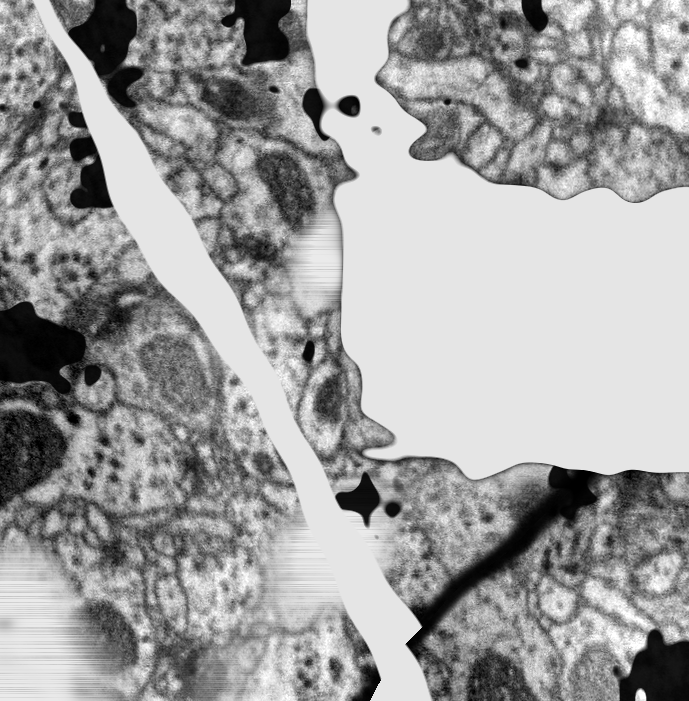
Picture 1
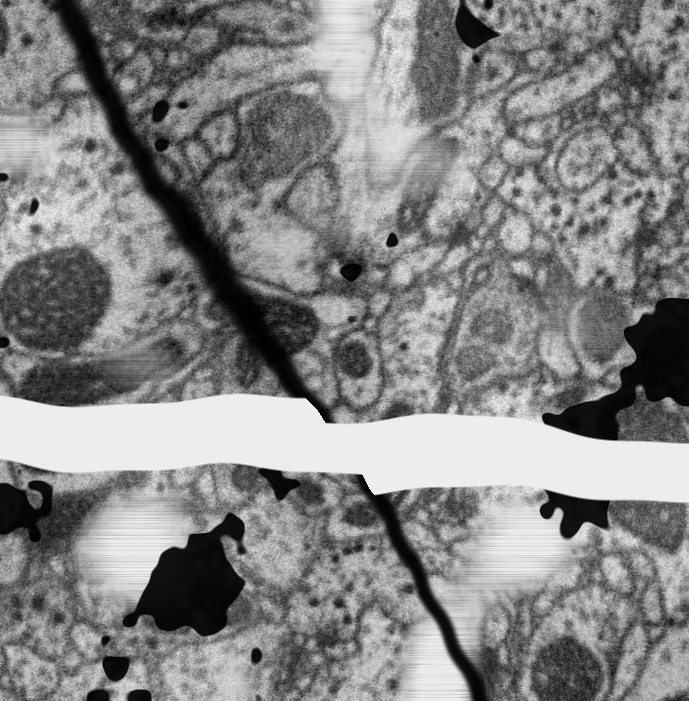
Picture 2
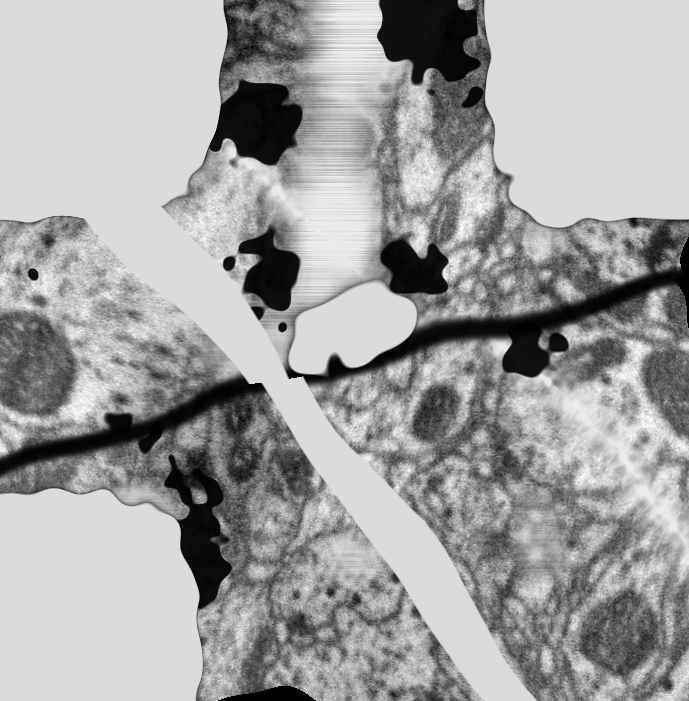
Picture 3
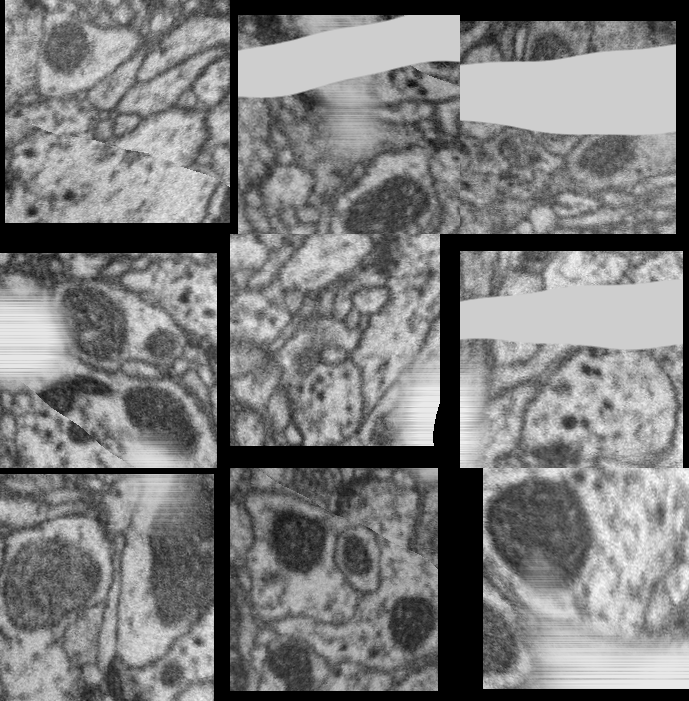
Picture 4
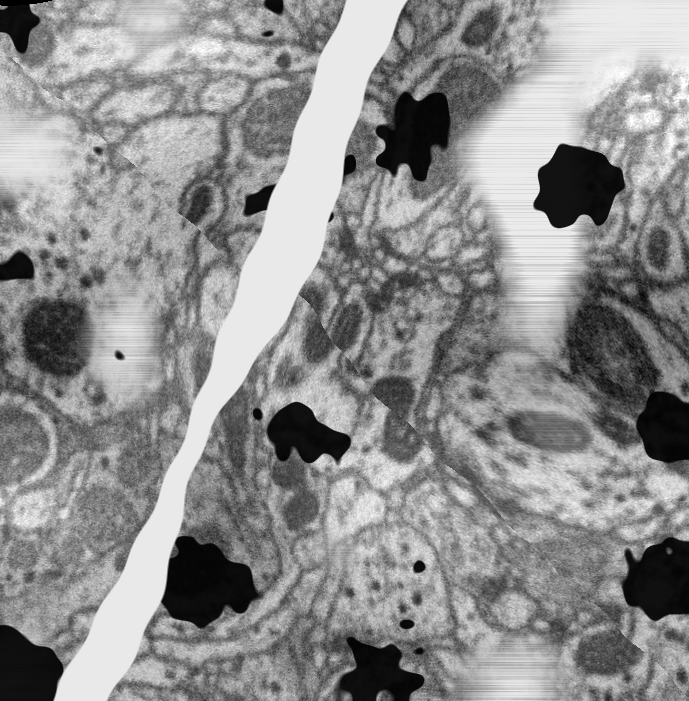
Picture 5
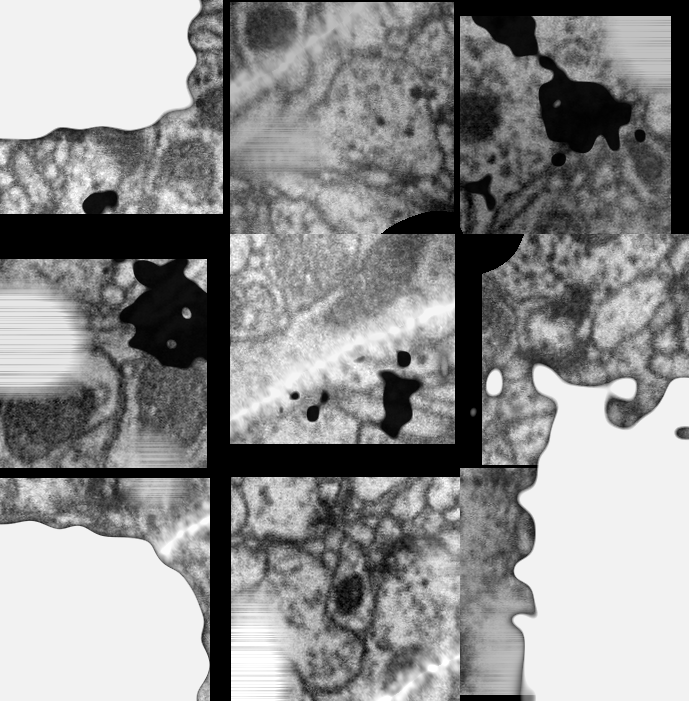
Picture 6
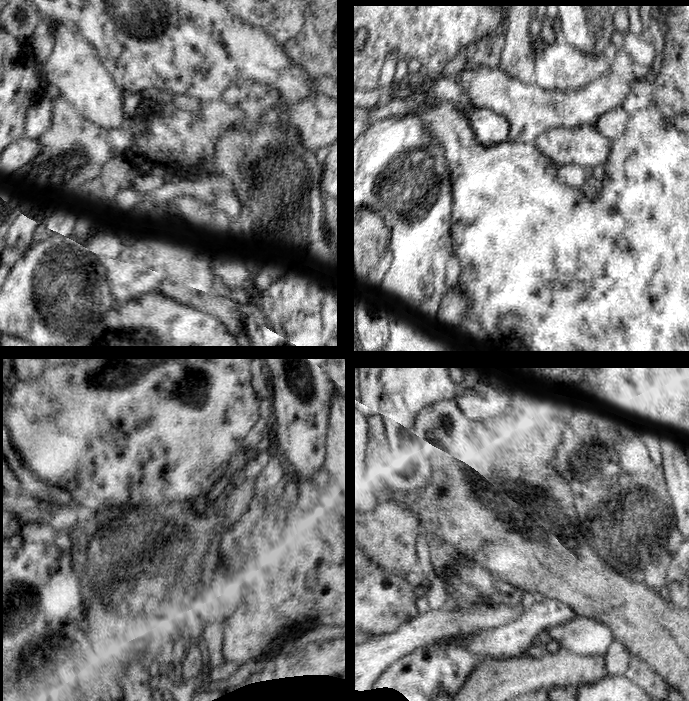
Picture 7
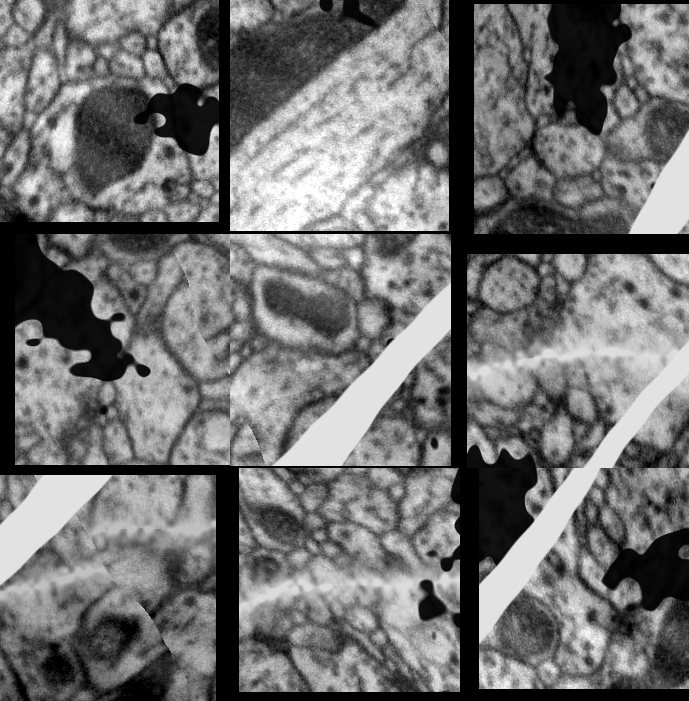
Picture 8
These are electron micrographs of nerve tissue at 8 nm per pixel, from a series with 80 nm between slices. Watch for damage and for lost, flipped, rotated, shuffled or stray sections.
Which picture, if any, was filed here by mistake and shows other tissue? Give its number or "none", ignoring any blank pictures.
8

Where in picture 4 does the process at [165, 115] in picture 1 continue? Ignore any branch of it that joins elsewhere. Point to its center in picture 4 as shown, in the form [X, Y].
[330, 254]

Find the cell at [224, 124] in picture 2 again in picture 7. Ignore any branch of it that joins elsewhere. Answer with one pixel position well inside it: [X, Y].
[490, 129]

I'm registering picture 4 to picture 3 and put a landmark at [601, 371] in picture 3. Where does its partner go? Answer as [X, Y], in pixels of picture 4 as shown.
[82, 403]

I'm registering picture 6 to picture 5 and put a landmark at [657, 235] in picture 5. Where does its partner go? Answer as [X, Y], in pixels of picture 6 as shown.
[185, 499]

